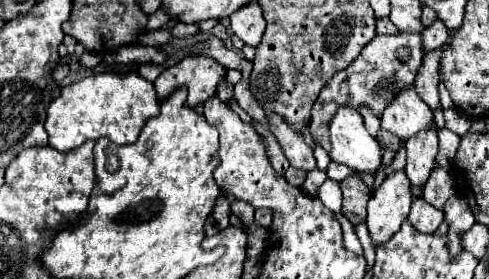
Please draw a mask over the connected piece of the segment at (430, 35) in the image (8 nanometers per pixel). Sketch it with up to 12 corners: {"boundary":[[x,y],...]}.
{"boundary":[[435,20],[423,30],[423,48],[435,50],[447,42],[447,26]]}

